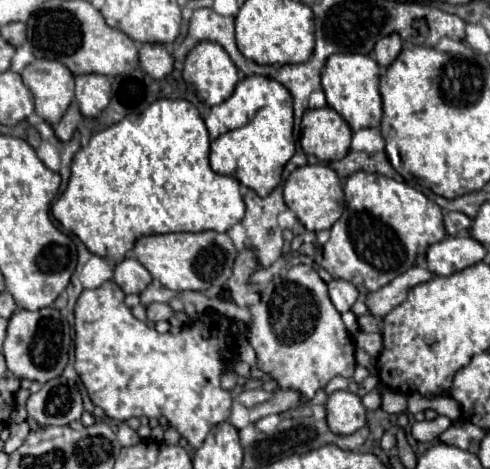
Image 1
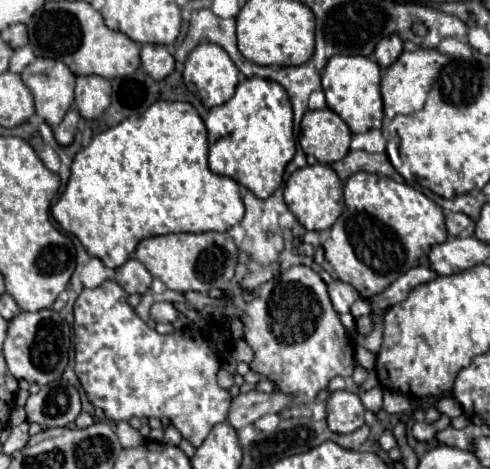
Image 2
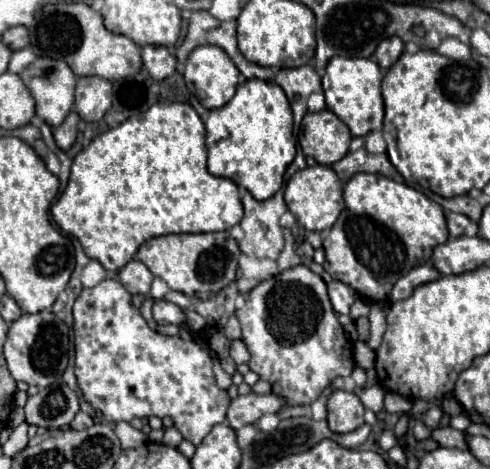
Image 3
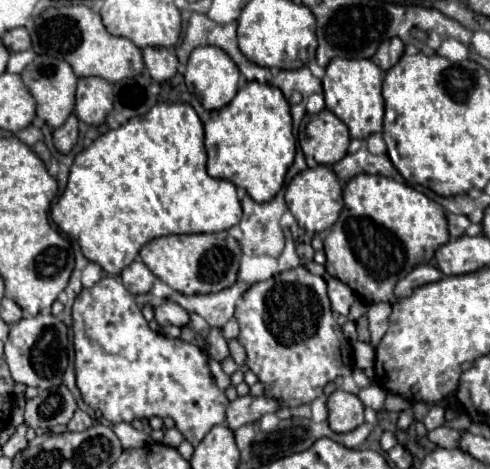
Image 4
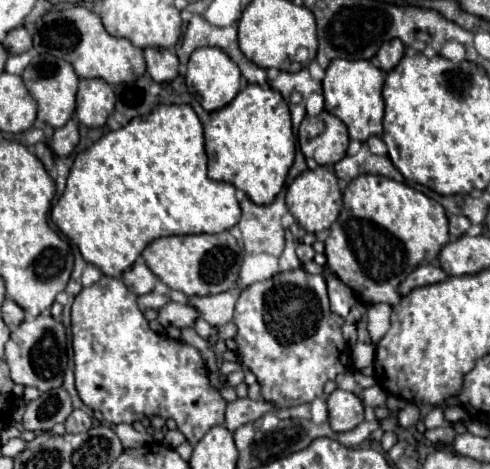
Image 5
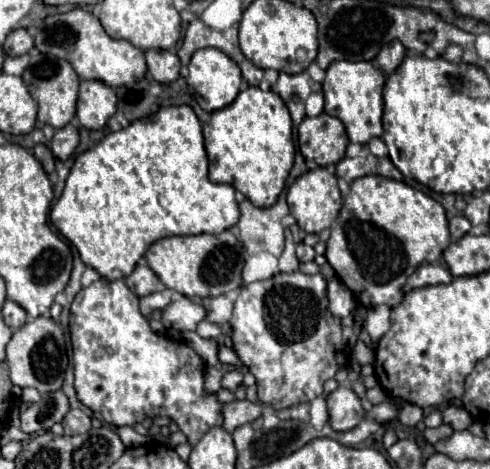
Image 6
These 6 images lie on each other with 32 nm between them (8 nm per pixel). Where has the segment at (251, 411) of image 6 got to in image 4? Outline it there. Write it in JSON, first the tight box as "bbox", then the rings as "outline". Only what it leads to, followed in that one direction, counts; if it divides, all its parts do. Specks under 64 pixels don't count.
{"bbox":[226,396,278,430],"outline":[[[244,396],[244,398],[236,398],[234,402],[228,404],[226,422],[228,422],[230,430],[238,430],[240,426],[254,424],[264,414],[276,412],[276,410],[278,410],[278,402],[272,400],[272,398],[266,398],[266,396],[260,396],[260,398]]]}

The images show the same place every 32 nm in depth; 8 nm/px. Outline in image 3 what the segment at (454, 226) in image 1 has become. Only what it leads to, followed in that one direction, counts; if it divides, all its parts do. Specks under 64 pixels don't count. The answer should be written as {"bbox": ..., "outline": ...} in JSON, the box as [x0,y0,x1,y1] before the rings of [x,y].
{"bbox":[446,212,470,238],"outline":[[[448,212],[448,214],[446,214],[446,222],[448,222],[450,238],[462,236],[462,234],[464,234],[464,228],[470,224],[470,220],[468,220],[464,214],[454,214],[454,212]]]}

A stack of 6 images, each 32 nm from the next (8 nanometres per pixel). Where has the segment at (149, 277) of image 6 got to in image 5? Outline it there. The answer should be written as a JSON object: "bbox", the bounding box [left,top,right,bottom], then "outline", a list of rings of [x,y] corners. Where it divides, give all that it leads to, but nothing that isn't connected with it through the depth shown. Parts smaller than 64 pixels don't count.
{"bbox":[122,260,158,296],"outline":[[[138,260],[124,276],[122,282],[128,286],[130,292],[134,292],[136,296],[148,294],[154,290],[158,278],[154,276],[154,272],[148,268],[148,264],[144,260]]]}

